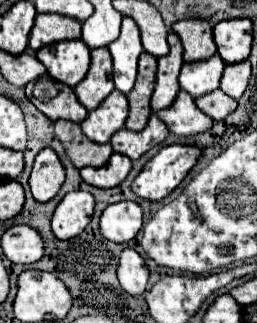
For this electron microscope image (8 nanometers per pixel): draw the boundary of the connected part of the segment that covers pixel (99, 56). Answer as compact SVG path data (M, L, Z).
M93 49L91 51L91 67L85 79L73 89L77 99L83 103L87 111L97 109L99 103L115 89L113 79L113 65L111 65L111 53L109 49Z

